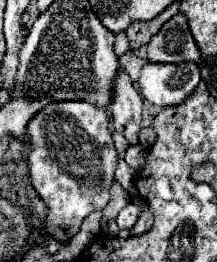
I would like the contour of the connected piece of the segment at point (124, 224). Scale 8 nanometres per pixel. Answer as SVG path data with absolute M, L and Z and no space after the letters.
M128 204L128 206L118 214L118 218L116 218L116 222L118 222L120 228L132 228L132 226L136 224L136 220L138 220L138 208L136 208L134 204Z

